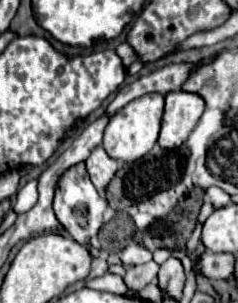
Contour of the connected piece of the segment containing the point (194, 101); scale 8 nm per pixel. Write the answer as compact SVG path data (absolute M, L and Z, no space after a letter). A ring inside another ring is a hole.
M175 91L165 95L165 115L161 123L159 145L163 149L177 149L183 145L205 111L205 101L197 93Z

